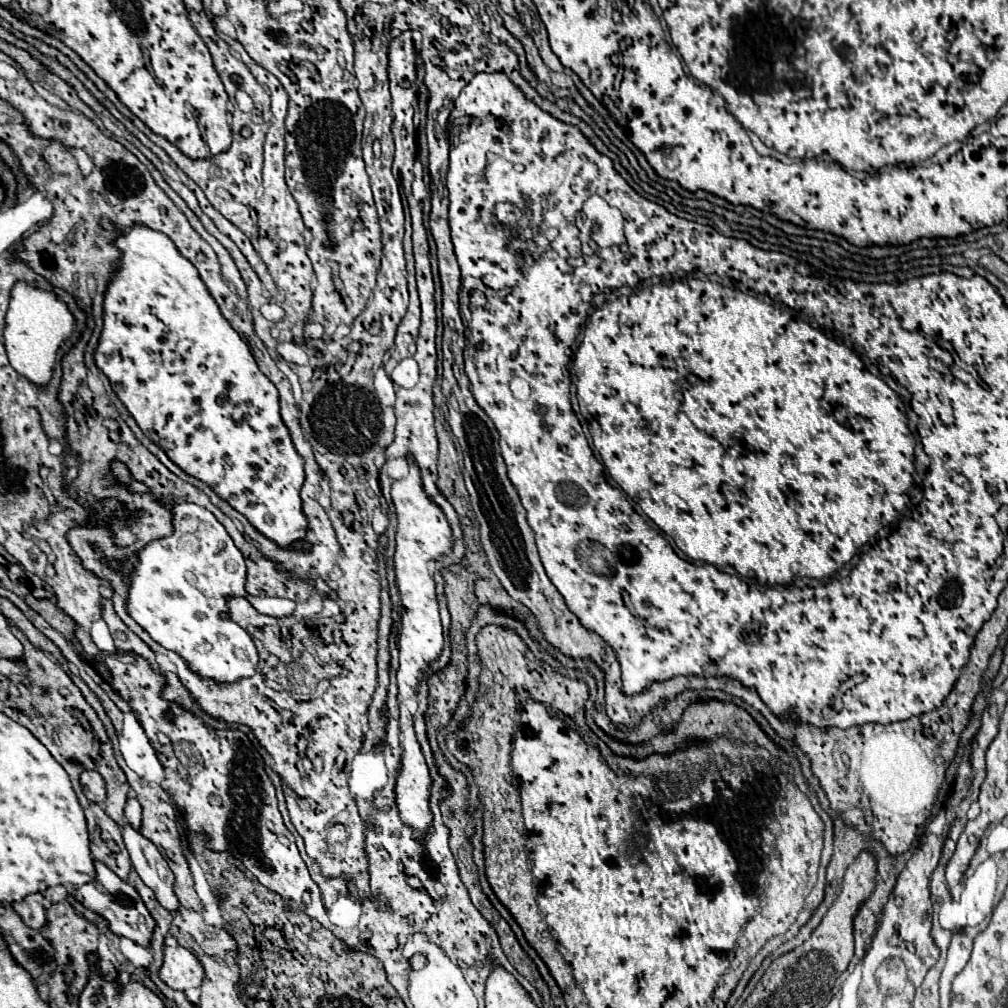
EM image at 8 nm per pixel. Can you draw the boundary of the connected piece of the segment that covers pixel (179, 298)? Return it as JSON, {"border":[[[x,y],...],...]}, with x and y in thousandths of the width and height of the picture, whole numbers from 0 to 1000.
{"border":[[[131,222],[129,226],[125,226],[123,230],[119,230],[115,234],[113,242],[119,250],[119,256],[117,256],[117,264],[115,264],[113,272],[109,274],[105,290],[103,290],[103,323],[101,323],[101,331],[97,335],[97,343],[95,343],[95,349],[93,349],[93,359],[95,359],[97,367],[101,367],[107,373],[111,387],[121,397],[125,407],[133,413],[133,417],[137,419],[141,429],[153,440],[157,440],[177,464],[181,464],[185,470],[198,474],[202,480],[206,480],[220,496],[224,496],[232,506],[242,510],[248,516],[248,520],[258,530],[262,530],[266,536],[270,536],[274,542],[278,542],[282,546],[296,548],[296,550],[306,548],[310,544],[310,540],[304,538],[306,514],[300,508],[300,494],[298,494],[298,484],[302,480],[302,456],[294,448],[290,435],[288,435],[288,429],[278,415],[278,401],[274,399],[276,389],[274,389],[272,381],[258,369],[246,341],[236,333],[236,329],[220,313],[214,298],[208,294],[208,290],[206,290],[204,282],[200,280],[192,262],[177,250],[173,240],[165,232],[157,230],[157,234],[153,234],[151,226],[147,226],[143,222]]]}

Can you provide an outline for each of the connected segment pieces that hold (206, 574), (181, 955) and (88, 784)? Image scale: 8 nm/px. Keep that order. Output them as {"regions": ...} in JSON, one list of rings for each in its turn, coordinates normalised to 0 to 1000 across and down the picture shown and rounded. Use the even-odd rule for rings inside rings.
{"regions":[[[[190,498],[163,500],[171,508],[173,528],[165,534],[155,534],[135,548],[131,569],[123,569],[127,575],[125,607],[147,627],[147,631],[161,643],[175,647],[187,659],[190,667],[216,679],[230,679],[240,673],[252,671],[256,661],[256,647],[248,629],[238,623],[226,609],[226,595],[232,591],[244,591],[244,560],[228,536],[224,524],[200,502]]],[[[163,938],[163,952],[157,960],[159,972],[171,982],[187,982],[200,976],[200,956],[185,940]]],[[[87,764],[87,766],[81,766],[79,770],[79,778],[81,778],[81,784],[85,788],[85,792],[93,798],[103,798],[105,794],[105,780],[103,780],[103,774],[97,766],[93,764]]]]}

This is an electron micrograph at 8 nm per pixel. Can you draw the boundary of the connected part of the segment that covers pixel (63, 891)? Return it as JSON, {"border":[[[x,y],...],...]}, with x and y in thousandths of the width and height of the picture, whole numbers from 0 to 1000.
{"border":[[[52,879],[52,881],[48,881],[48,883],[44,885],[44,891],[46,891],[48,895],[52,895],[52,897],[63,895],[63,893],[67,891],[67,881],[65,881],[65,879]]]}

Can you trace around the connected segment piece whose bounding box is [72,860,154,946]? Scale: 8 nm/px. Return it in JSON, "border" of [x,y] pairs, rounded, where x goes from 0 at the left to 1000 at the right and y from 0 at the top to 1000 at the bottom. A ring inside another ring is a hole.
{"border":[[[93,853],[93,861],[95,861],[95,871],[91,875],[87,875],[87,877],[81,877],[79,881],[73,881],[71,889],[79,897],[83,897],[87,903],[99,907],[107,915],[107,921],[115,929],[129,931],[131,935],[135,935],[139,938],[149,937],[149,929],[151,929],[151,923],[153,923],[153,911],[149,909],[149,905],[145,905],[145,899],[141,897],[141,891],[137,889],[137,885],[125,873],[117,871],[99,853]]]}

